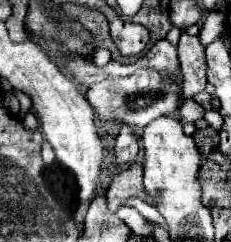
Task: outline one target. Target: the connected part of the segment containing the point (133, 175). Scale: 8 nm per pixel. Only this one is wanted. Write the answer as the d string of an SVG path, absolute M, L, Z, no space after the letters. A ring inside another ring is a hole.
M132 163L130 167L116 173L110 187L108 187L108 191L106 191L106 195L108 195L108 209L112 209L112 211L116 211L120 207L120 201L130 199L132 195L136 195L142 201L152 205L152 197L146 195L144 187L142 187L140 163Z

